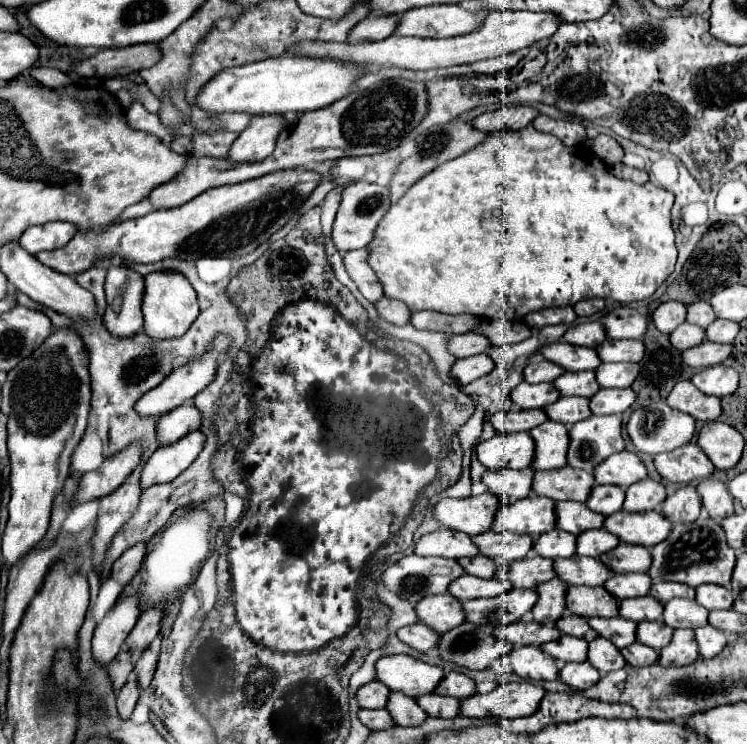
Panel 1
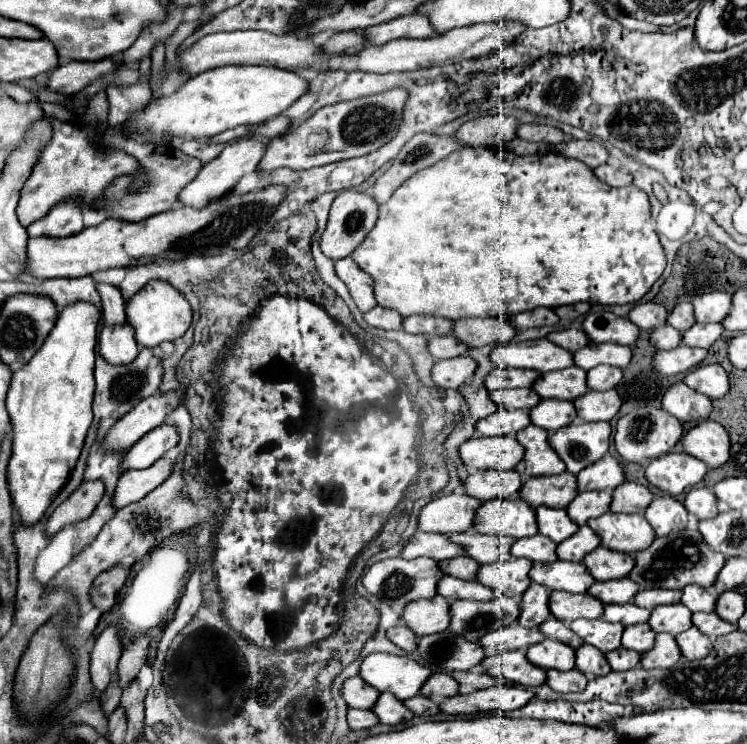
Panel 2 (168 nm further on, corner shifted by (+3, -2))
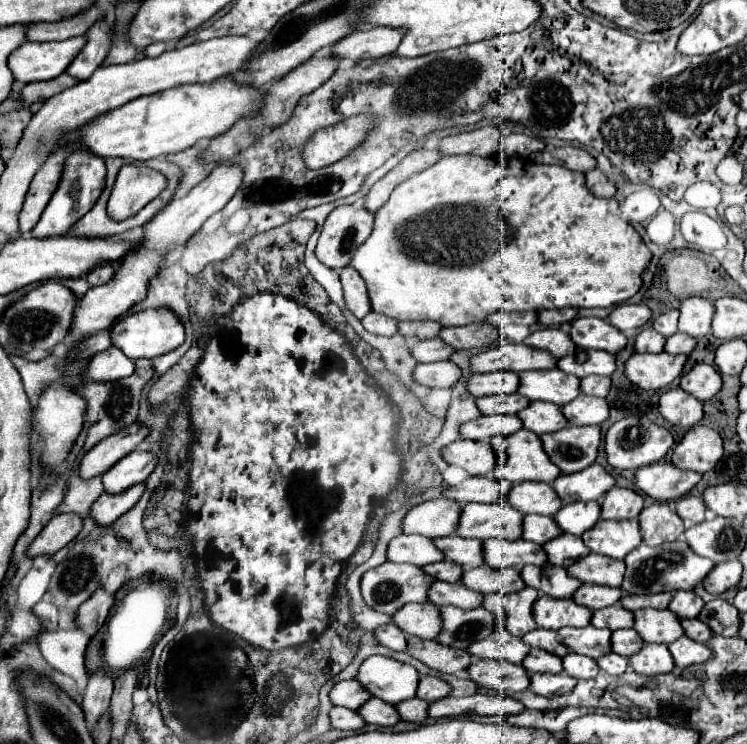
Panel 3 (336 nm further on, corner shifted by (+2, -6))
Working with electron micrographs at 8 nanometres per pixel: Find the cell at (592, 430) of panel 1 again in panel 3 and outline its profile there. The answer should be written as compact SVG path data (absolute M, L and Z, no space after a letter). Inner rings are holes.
M565 427L555 433L541 435L541 443L551 463L555 463L561 473L577 473L589 467L597 459L597 449L601 445L599 427Z

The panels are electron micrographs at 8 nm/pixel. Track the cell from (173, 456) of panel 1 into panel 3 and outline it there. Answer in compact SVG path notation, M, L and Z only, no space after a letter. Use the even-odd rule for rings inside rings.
M135 485L135 489L127 489L127 493L117 493L117 495L103 493L91 505L89 517L93 517L97 525L111 525L123 513L127 513L139 501L141 495L143 495L143 485Z

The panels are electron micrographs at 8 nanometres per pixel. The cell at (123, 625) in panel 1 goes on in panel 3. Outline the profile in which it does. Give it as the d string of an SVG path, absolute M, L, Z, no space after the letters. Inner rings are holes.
M97 671L89 677L85 699L81 705L89 727L93 727L99 721L99 717L107 713L109 701L111 701L111 691L113 691L113 679L107 673Z

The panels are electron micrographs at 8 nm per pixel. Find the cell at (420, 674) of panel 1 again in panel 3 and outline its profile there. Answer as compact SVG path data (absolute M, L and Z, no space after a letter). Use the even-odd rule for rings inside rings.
M383 655L367 657L357 673L357 681L377 699L397 705L403 699L415 697L419 673L405 663Z

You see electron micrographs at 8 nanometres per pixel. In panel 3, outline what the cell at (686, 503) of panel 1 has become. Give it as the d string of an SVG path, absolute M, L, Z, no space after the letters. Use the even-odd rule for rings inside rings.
M651 503L639 515L639 527L643 533L643 543L657 547L667 541L675 541L683 535L683 521L675 513L671 503Z

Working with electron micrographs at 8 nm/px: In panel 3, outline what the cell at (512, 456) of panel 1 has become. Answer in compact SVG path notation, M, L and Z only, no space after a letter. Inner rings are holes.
M459 439L441 449L441 457L449 465L463 467L469 475L489 475L497 465L497 453L491 443Z

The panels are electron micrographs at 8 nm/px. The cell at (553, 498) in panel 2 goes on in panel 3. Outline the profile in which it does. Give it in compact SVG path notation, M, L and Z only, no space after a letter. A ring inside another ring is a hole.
M517 483L511 485L507 491L507 503L521 511L523 515L527 513L539 513L539 515L549 515L553 517L553 513L557 513L563 503L559 501L559 497L555 497L555 491L551 489L549 483Z

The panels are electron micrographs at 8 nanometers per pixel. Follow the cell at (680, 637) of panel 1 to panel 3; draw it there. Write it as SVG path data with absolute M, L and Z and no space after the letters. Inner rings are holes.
M643 645L641 651L629 657L629 665L635 673L641 675L659 675L669 673L675 663L671 661L671 653L667 653L667 645Z

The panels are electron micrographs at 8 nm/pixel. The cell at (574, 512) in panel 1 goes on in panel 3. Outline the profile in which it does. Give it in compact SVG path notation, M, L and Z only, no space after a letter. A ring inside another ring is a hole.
M525 515L523 517L523 535L521 539L533 541L537 545L543 545L551 541L551 537L557 537L561 529L555 525L551 517L539 517L539 515Z

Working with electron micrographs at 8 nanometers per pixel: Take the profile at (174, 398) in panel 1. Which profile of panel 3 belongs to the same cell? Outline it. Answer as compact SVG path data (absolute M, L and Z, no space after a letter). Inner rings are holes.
M129 425L127 429L105 437L99 445L95 445L79 465L79 477L81 479L93 479L97 475L103 475L109 471L119 459L129 455L137 449L137 445L145 439L149 431L141 425Z

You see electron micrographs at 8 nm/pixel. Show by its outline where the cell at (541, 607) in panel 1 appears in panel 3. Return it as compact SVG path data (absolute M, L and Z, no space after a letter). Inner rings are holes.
M525 587L517 593L499 593L499 595L485 595L483 607L497 617L497 629L505 629L507 633L515 637L523 637L523 633L529 633L537 629L533 619L533 603L537 599L537 591L531 587Z

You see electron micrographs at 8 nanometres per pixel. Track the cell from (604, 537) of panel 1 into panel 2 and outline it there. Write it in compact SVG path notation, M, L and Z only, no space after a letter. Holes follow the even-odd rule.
M582 525L578 529L578 533L574 533L574 537L562 541L558 545L558 559L568 559L568 561L584 561L584 557L594 551L596 547L600 547L600 539L598 535L588 527Z

